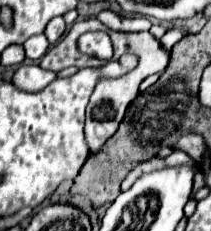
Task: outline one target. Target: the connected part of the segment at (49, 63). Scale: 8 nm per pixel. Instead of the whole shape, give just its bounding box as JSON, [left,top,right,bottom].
[40,17,106,71]

